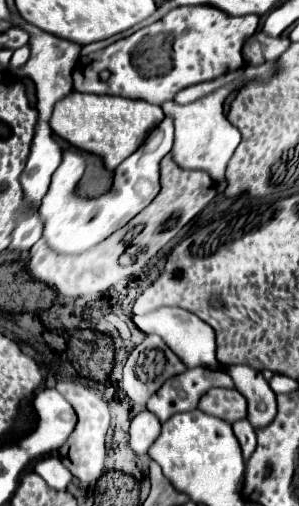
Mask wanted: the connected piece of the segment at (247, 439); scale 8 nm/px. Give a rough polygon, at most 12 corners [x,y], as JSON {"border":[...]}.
{"border":[[247,418],[233,424],[247,462],[255,450],[255,432]]}

